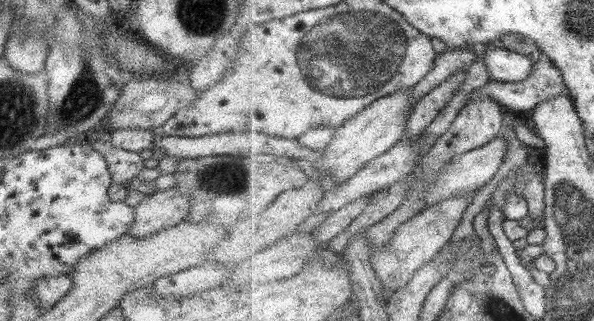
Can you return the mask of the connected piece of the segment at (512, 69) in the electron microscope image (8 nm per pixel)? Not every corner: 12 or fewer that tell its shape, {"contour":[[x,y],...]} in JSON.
{"contour":[[488,47],[492,80],[528,79],[537,62],[506,47]]}

